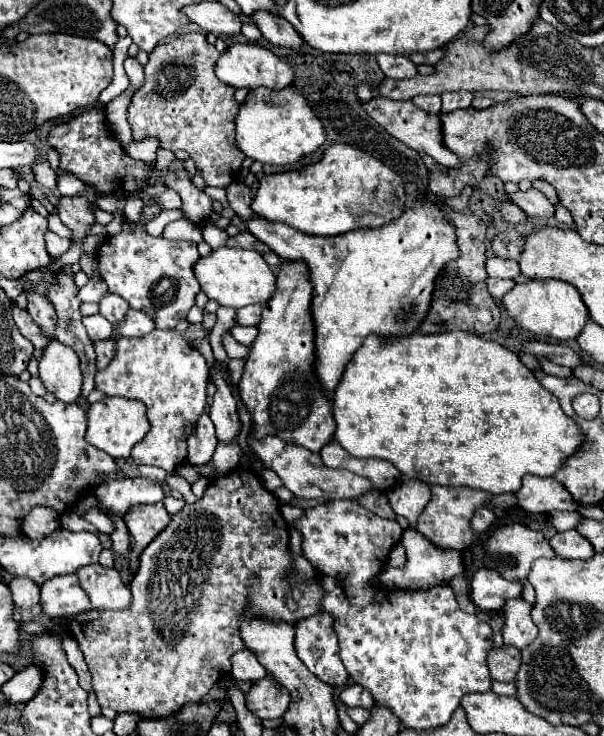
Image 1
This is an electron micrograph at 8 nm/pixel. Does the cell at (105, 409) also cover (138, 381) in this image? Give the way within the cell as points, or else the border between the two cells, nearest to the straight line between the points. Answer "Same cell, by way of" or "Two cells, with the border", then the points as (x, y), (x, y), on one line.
Two cells, with the border (106, 396), (137, 400), (146, 407), (146, 416), (150, 423), (150, 429), (146, 432), (144, 438), (134, 446), (130, 458)

